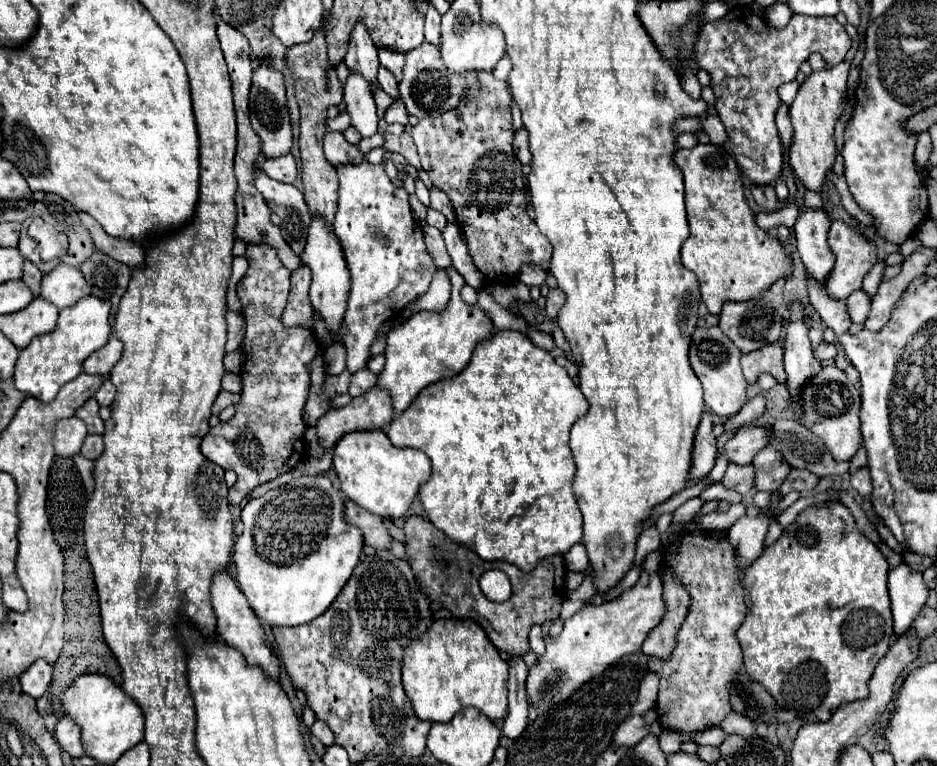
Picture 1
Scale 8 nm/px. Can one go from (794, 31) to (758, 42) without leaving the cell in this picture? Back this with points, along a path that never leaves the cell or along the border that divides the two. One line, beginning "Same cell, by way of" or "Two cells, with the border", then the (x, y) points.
Same cell, by way of (776, 41)

